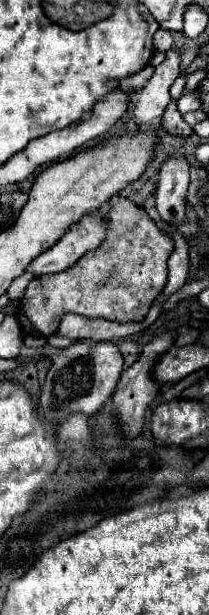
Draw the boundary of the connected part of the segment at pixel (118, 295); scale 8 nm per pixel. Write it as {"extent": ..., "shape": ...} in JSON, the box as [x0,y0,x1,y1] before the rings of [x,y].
{"extent":[16,197,174,337],"shape":[[[112,197],[108,211],[108,237],[94,251],[62,273],[34,277],[18,303],[16,317],[22,329],[34,337],[50,337],[64,313],[104,317],[116,323],[140,323],[146,319],[152,301],[162,293],[168,277],[168,257],[174,251],[172,239],[156,227],[144,207],[126,197]]]}

